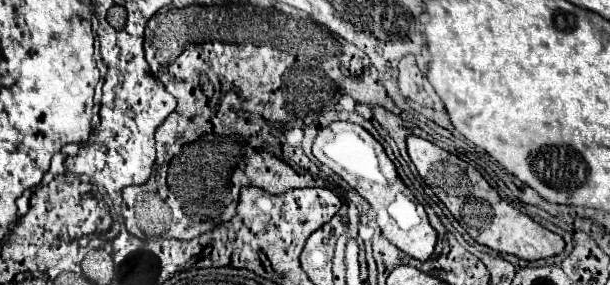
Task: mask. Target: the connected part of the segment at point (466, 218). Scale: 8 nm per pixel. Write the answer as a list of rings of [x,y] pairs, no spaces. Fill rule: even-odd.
[[[407,136],[407,152],[411,162],[415,164],[423,182],[435,192],[435,196],[449,208],[455,220],[463,226],[463,230],[479,244],[495,250],[507,252],[523,260],[541,260],[563,252],[565,242],[559,234],[537,224],[527,214],[519,212],[511,204],[503,202],[503,198],[489,186],[489,182],[467,162],[457,158],[455,154],[419,138]]]

